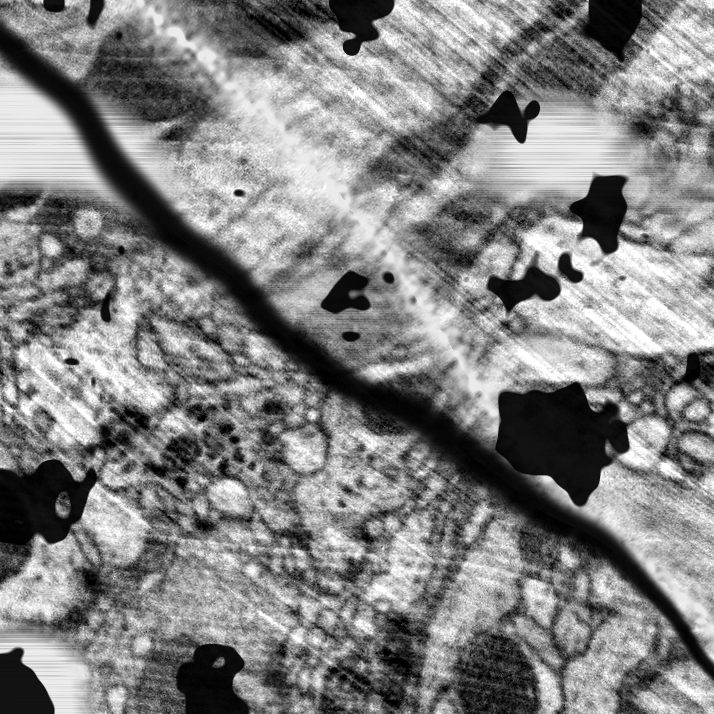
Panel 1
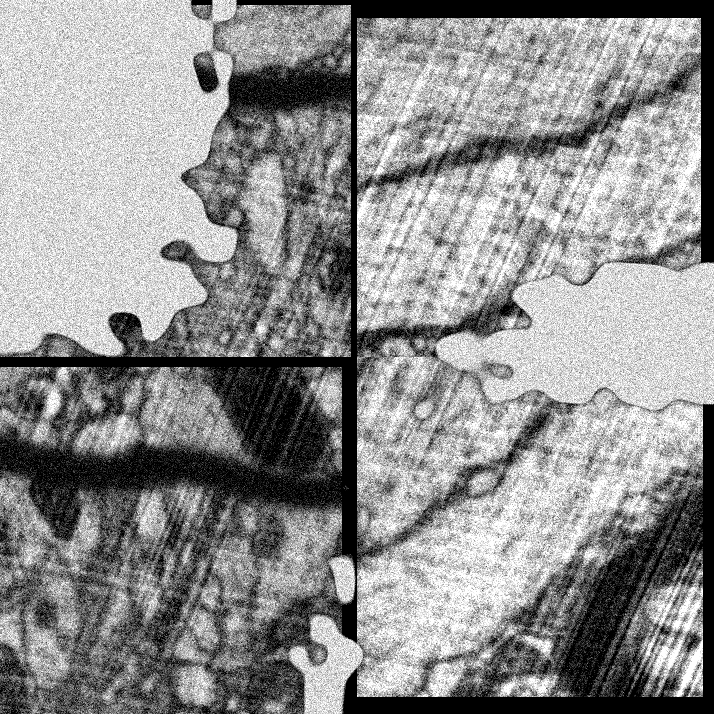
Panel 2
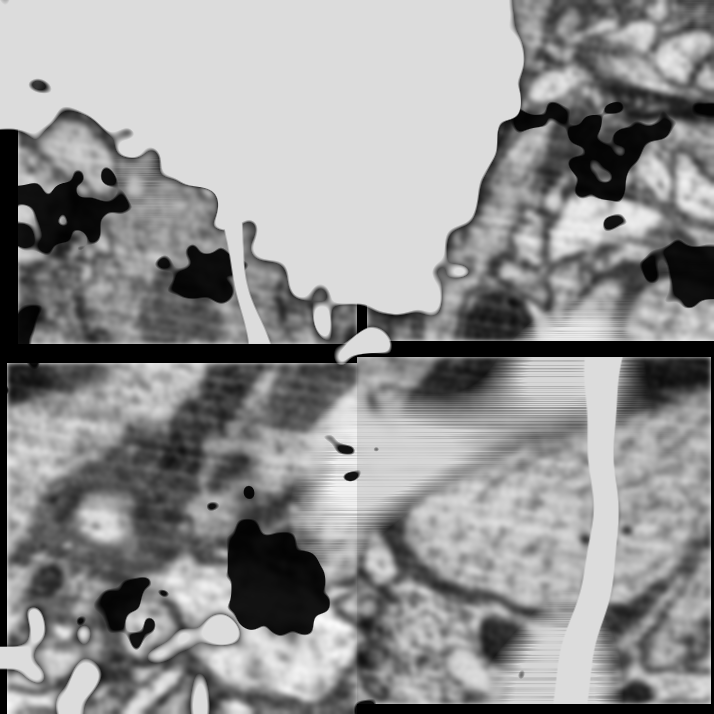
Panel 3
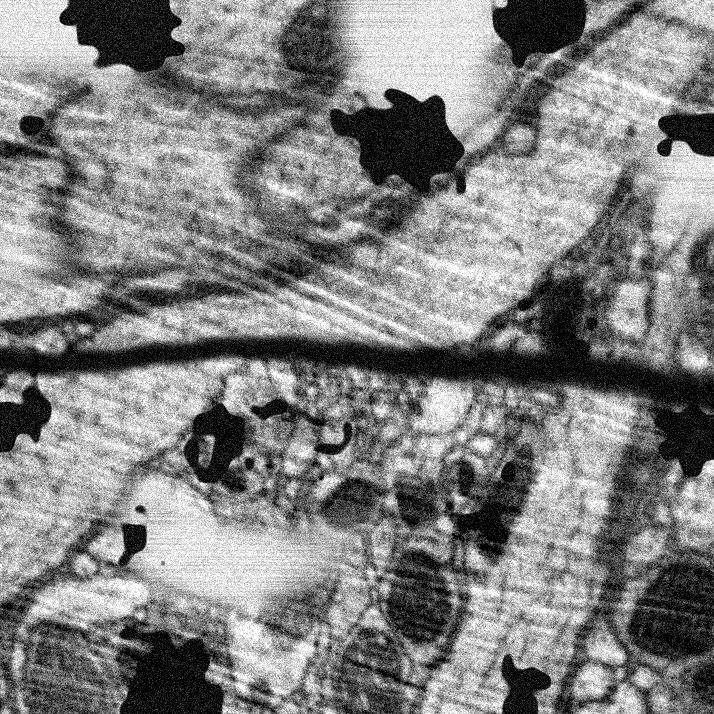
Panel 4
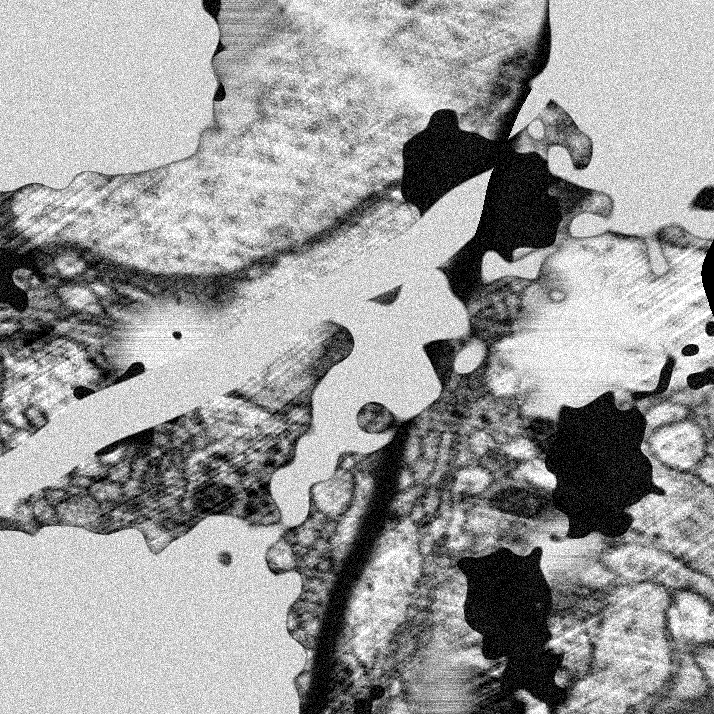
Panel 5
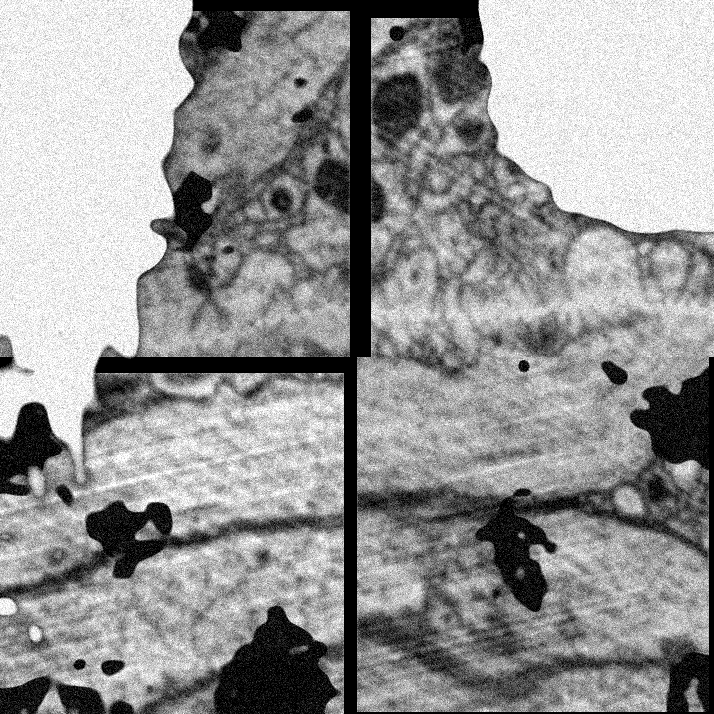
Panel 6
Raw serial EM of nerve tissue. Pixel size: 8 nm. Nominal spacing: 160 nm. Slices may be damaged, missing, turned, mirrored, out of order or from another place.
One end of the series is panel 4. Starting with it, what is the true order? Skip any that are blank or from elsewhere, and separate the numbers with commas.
4, 6, 2, 5, 1, 3

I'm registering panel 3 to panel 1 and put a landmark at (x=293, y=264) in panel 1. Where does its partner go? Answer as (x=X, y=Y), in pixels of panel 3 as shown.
(x=673, y=577)

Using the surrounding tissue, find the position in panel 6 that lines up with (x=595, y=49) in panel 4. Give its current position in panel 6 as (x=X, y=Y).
(x=18, y=592)

